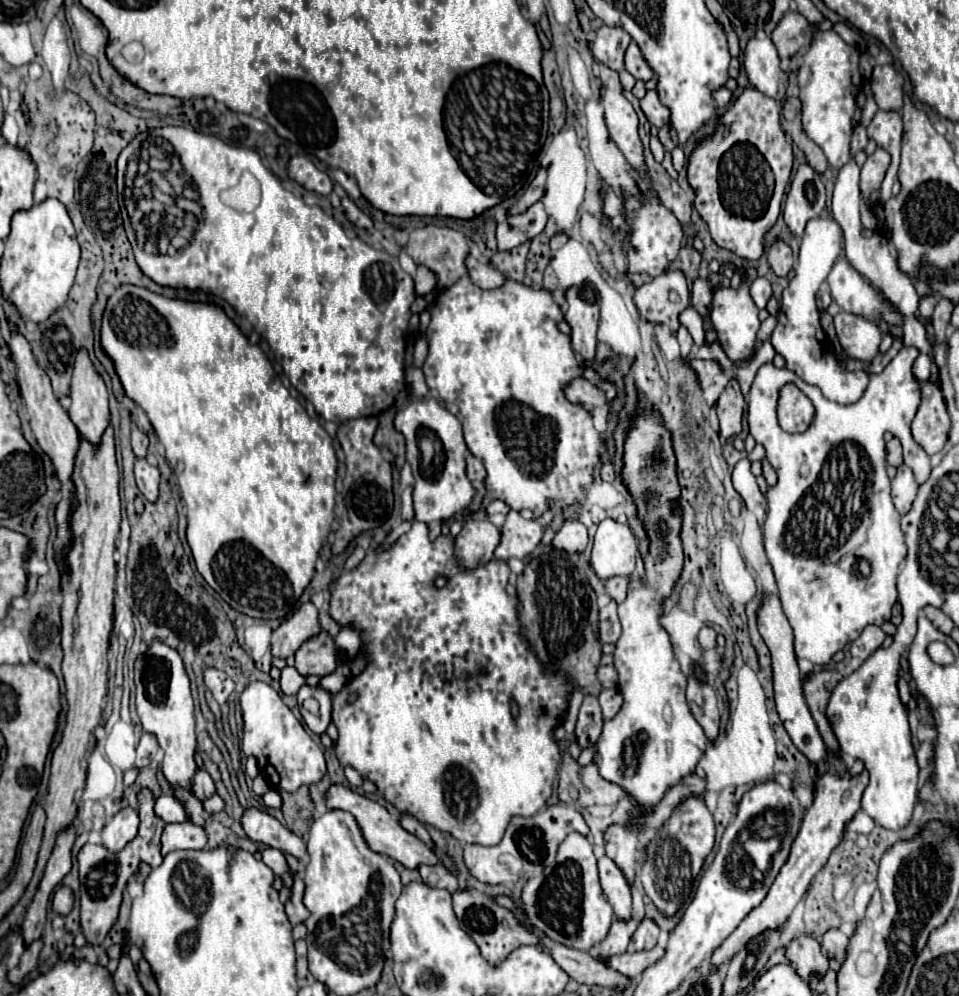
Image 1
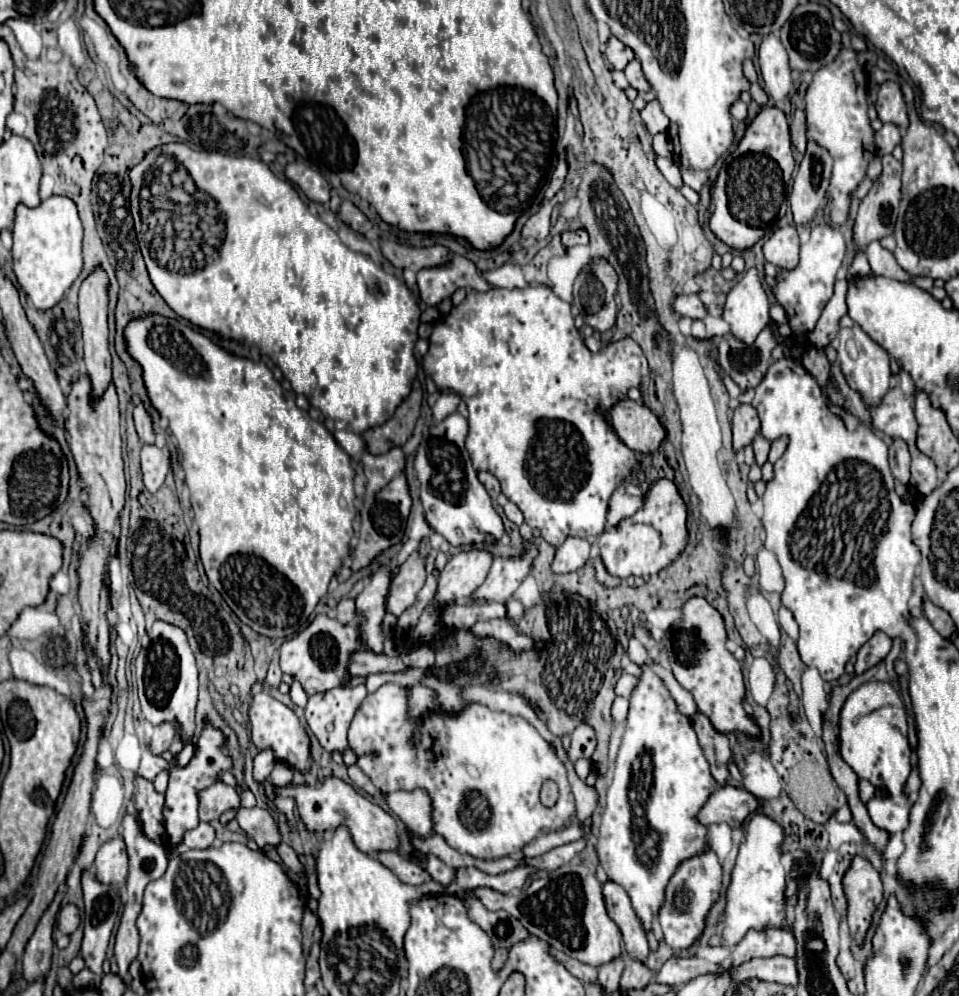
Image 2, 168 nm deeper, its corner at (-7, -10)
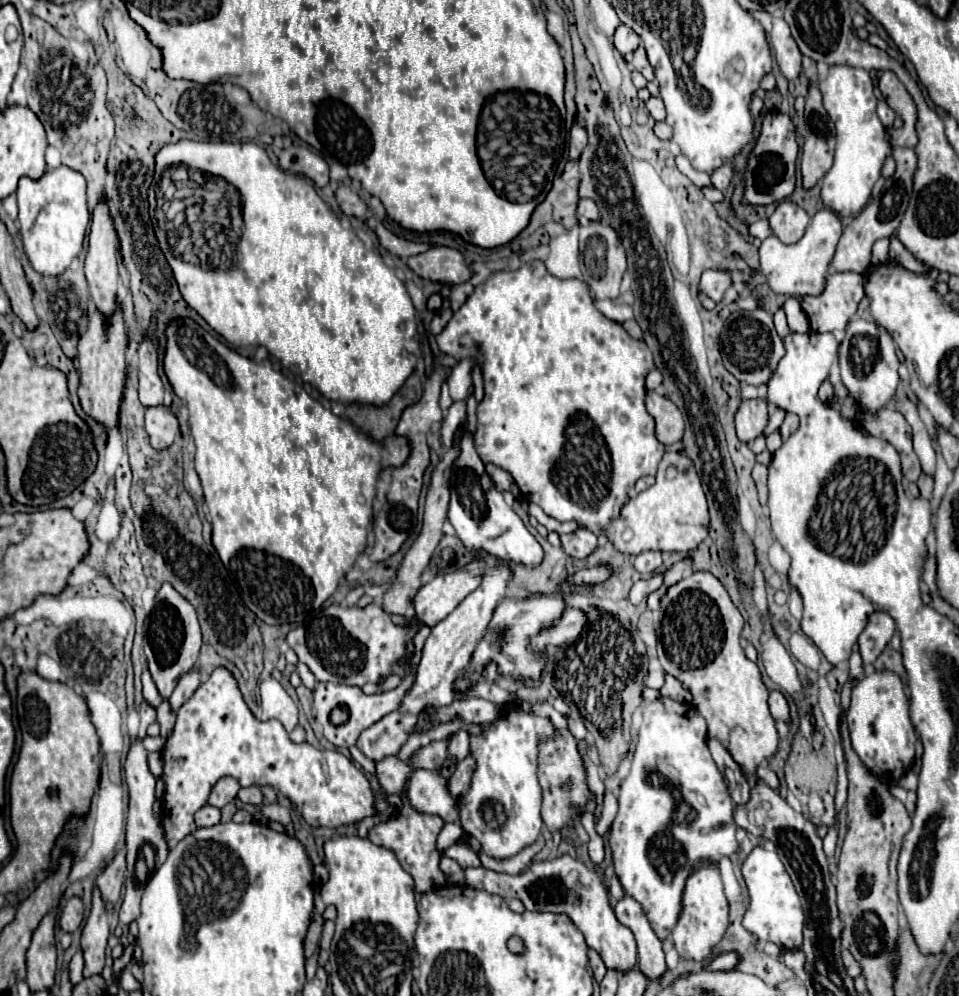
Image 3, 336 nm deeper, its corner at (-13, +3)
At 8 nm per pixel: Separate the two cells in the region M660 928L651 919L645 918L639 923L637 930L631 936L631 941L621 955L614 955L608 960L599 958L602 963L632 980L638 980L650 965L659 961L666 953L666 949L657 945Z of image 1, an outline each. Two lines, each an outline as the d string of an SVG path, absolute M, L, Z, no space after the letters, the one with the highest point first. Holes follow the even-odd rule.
M645 918L639 923L637 930L631 936L631 941L626 949L628 953L646 952L657 946L660 928L651 919Z
M657 945L653 949L649 949L646 952L628 953L624 952L621 955L614 955L608 960L599 958L602 963L610 965L613 969L622 973L626 977L632 980L638 980L650 965L659 961L666 953L666 949Z

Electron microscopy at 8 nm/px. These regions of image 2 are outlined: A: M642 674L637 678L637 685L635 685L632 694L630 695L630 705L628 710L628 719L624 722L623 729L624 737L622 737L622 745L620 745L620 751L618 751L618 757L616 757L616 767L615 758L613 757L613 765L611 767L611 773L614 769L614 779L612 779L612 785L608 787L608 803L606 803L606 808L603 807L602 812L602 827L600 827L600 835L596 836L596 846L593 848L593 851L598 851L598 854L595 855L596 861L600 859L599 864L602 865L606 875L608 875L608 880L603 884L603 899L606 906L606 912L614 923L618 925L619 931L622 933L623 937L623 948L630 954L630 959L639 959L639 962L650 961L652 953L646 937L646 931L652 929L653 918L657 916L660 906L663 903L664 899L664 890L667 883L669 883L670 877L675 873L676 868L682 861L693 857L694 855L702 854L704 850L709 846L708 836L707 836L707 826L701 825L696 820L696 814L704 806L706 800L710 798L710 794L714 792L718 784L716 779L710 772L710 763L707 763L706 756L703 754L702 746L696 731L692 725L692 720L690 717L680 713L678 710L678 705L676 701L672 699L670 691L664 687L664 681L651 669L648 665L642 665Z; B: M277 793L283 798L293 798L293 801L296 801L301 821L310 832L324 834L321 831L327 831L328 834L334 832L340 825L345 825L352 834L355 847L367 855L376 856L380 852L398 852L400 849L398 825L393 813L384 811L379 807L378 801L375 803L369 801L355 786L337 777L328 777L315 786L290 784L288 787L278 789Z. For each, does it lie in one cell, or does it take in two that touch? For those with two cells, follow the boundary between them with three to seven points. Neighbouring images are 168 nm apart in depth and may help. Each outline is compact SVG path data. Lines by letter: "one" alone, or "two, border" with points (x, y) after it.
A: two, border (609, 880), (617, 882), (629, 896), (631, 907), (645, 931)
B: one

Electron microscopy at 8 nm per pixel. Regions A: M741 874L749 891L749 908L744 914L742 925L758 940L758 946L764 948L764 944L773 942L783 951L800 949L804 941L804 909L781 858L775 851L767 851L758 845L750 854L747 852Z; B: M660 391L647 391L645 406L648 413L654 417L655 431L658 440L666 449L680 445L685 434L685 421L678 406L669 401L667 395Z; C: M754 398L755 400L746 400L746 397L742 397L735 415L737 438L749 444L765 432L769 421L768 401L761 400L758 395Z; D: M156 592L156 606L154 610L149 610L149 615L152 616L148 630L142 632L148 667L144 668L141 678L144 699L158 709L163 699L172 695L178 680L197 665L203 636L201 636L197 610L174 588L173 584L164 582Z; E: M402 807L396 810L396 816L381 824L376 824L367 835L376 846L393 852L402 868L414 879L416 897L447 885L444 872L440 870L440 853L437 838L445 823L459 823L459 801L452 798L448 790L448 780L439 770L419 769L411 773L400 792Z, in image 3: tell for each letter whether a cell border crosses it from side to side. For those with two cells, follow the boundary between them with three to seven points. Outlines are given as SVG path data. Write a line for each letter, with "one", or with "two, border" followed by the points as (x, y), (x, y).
A: one
B: one
C: one
D: two, border (148, 666), (157, 692), (163, 698)
E: two, border (409, 779), (405, 791), (409, 803), (420, 812), (436, 814), (444, 823)

